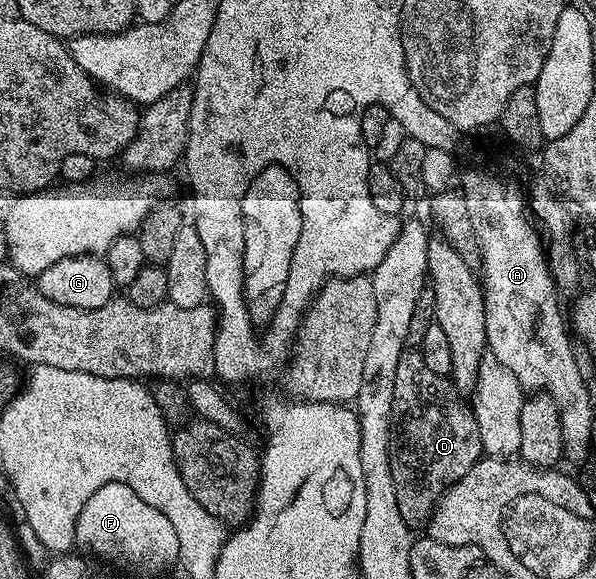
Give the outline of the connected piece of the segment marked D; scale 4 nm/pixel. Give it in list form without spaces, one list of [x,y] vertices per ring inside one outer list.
[[[432,288],[421,290],[419,299],[415,303],[415,315],[411,315],[411,327],[405,340],[405,349],[399,355],[399,367],[395,370],[395,403],[393,404],[393,438],[389,444],[391,455],[391,475],[395,479],[395,503],[399,503],[399,515],[410,527],[424,526],[433,516],[433,509],[438,501],[475,463],[483,456],[477,420],[472,408],[461,402],[457,389],[452,385],[449,377],[440,377],[425,365],[421,354],[423,335],[427,335],[427,327],[434,324],[433,304],[435,295]]]

